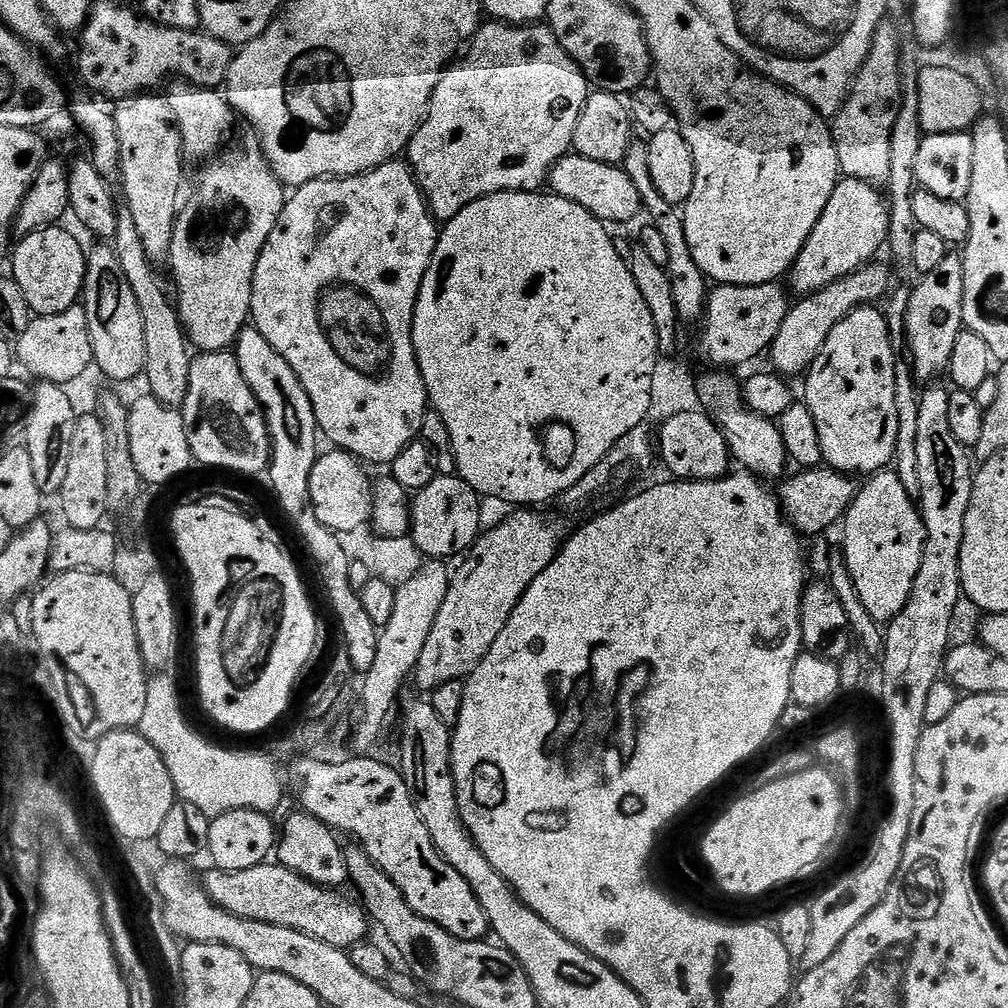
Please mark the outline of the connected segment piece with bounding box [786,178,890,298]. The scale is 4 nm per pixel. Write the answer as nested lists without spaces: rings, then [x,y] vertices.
[[[841,179],[837,184],[834,194],[830,194],[830,202],[826,202],[826,210],[822,210],[822,218],[818,218],[818,226],[810,230],[810,238],[806,238],[806,246],[798,254],[796,261],[792,263],[792,270],[788,273],[787,283],[792,283],[791,291],[797,297],[809,296],[812,292],[822,290],[842,278],[846,278],[851,272],[859,272],[861,268],[873,263],[876,256],[888,242],[890,230],[890,214],[888,213],[888,201],[885,193],[875,184],[867,184],[861,180]]]

